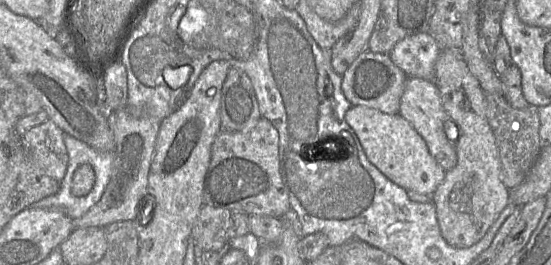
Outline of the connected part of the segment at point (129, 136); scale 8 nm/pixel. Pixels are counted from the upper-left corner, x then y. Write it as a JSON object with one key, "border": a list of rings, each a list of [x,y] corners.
{"border":[[[125,109],[107,112],[107,117],[115,140],[111,179],[97,204],[82,217],[73,220],[73,229],[133,221],[139,213],[141,199],[147,194],[148,176],[161,122],[154,118],[133,117]]]}

